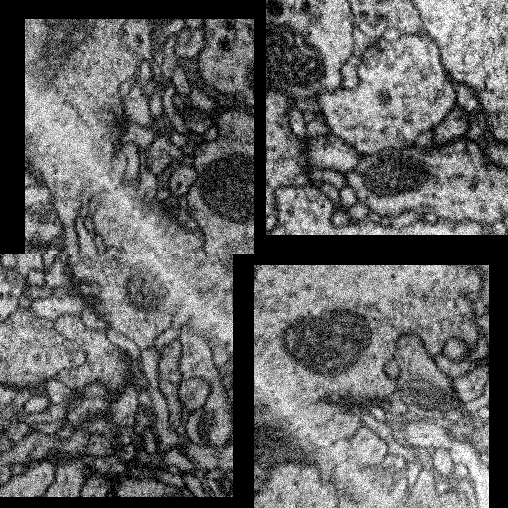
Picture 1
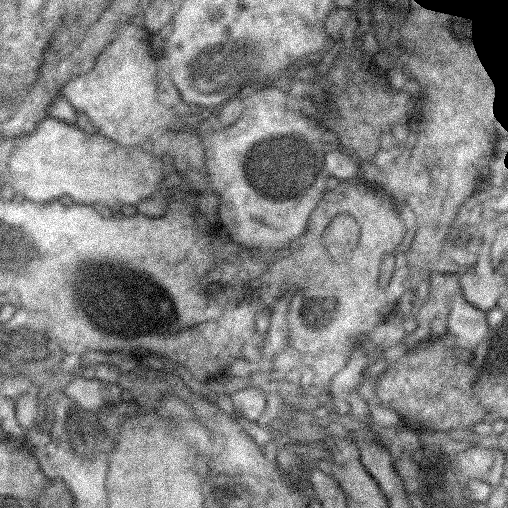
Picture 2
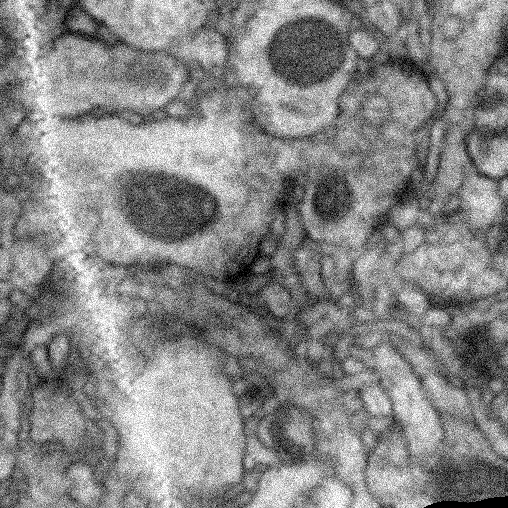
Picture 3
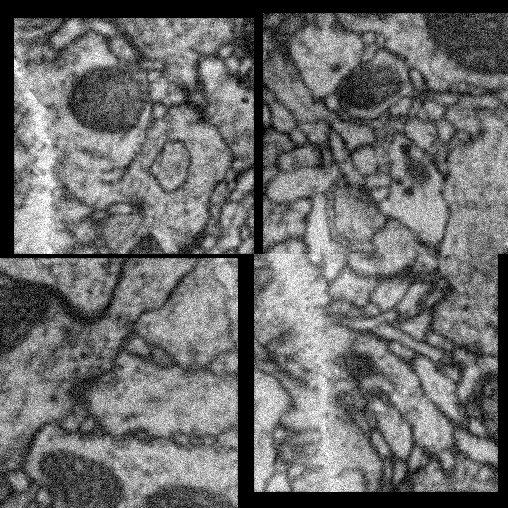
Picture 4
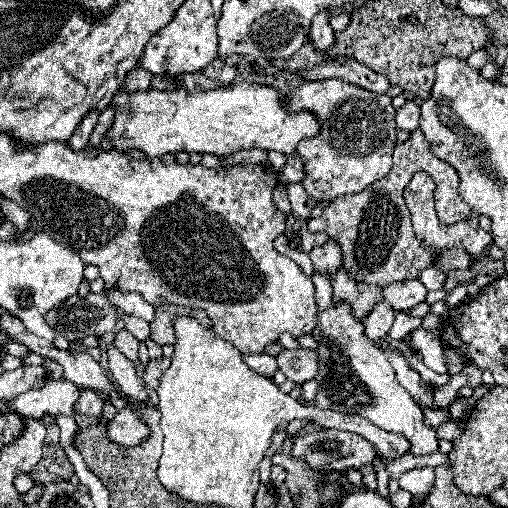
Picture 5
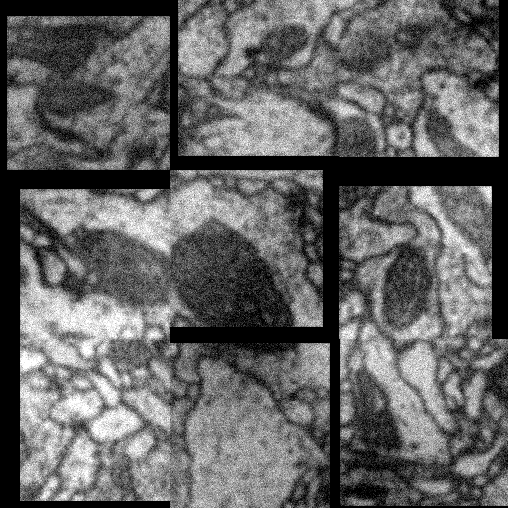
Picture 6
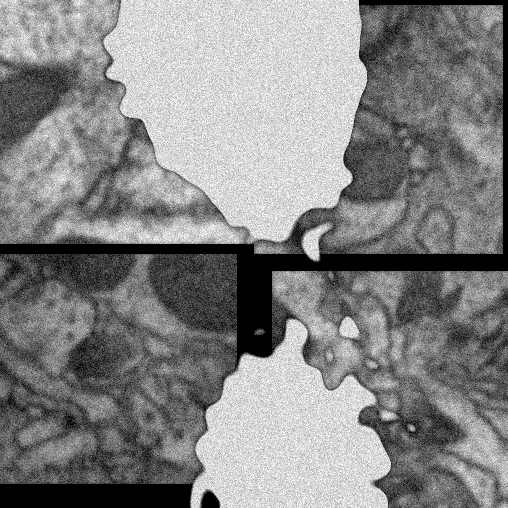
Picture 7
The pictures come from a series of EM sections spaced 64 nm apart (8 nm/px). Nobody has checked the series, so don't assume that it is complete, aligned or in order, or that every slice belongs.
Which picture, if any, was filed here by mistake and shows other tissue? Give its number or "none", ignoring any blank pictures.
none

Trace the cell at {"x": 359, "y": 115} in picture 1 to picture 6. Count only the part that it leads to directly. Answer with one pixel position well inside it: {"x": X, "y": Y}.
{"x": 195, "y": 51}

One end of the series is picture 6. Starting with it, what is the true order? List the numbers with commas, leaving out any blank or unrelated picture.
6, 5, 7, 4, 2, 3, 1

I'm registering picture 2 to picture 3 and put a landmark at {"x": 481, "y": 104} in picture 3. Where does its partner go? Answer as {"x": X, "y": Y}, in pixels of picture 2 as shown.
{"x": 449, "y": 239}

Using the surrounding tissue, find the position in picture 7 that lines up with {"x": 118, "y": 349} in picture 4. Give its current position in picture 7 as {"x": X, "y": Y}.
{"x": 128, "y": 131}

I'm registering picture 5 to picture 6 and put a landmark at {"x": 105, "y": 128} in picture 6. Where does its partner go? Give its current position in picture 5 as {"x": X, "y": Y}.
{"x": 49, "y": 76}

